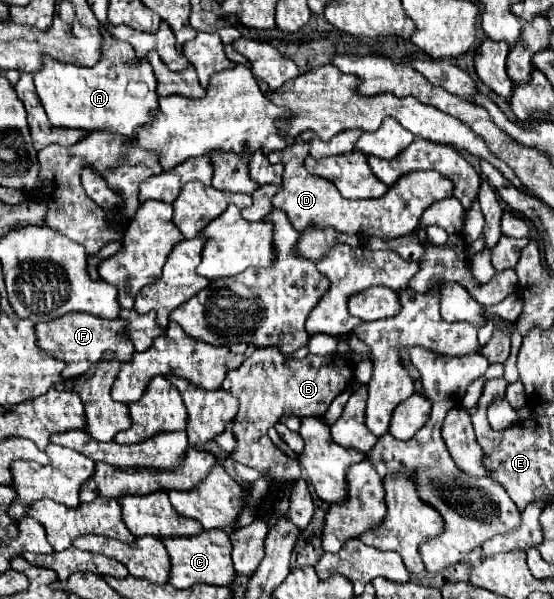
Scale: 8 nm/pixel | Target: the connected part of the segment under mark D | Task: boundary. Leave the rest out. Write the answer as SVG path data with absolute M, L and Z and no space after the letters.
M299 142L291 144L283 150L281 162L285 166L283 172L283 184L277 196L273 196L273 206L281 208L295 230L307 228L311 222L317 226L333 226L347 234L363 234L363 236L377 236L377 238L395 238L409 234L417 222L421 220L421 214L429 204L437 200L445 200L453 194L453 184L445 180L439 172L409 172L393 188L389 188L381 198L371 200L347 200L339 194L333 182L313 176L305 170L303 160L309 156L309 144Z

